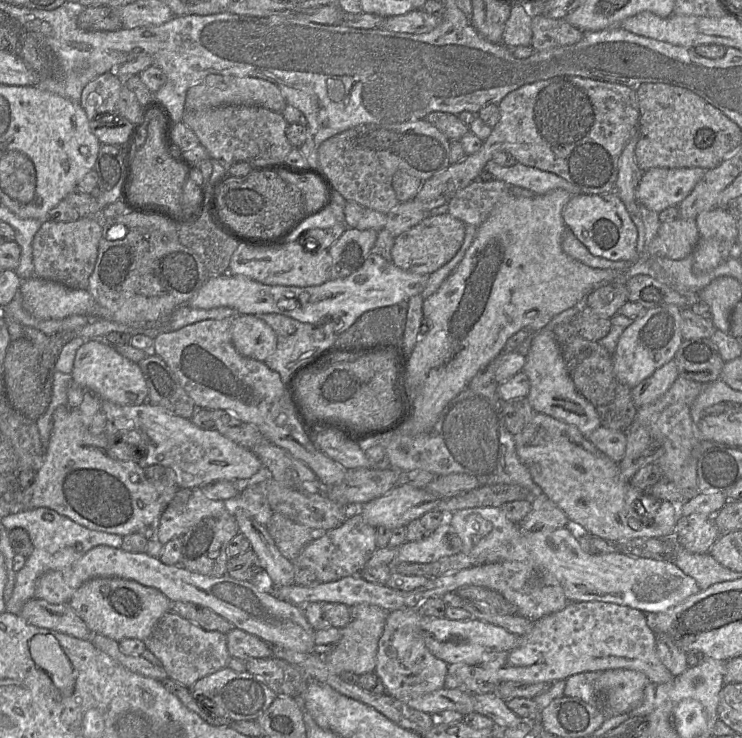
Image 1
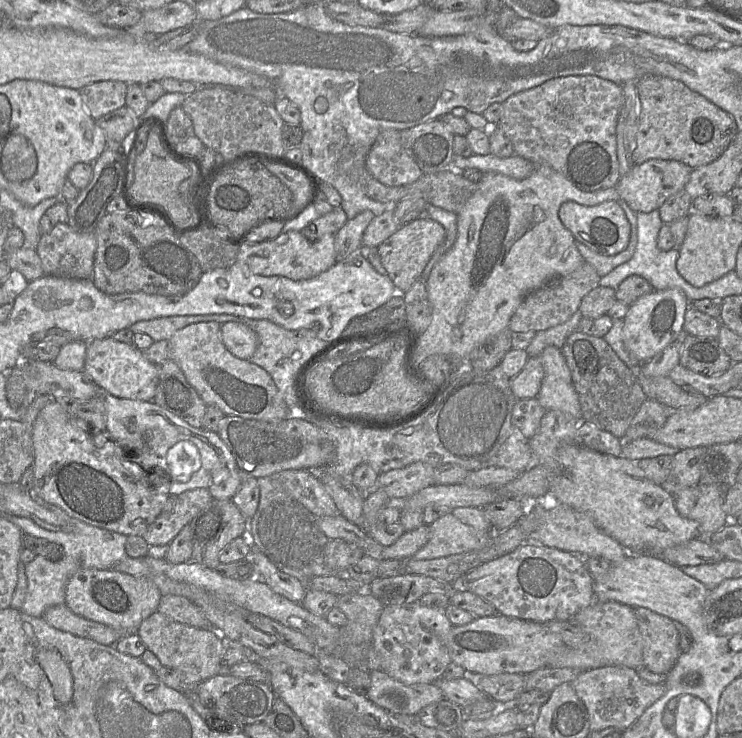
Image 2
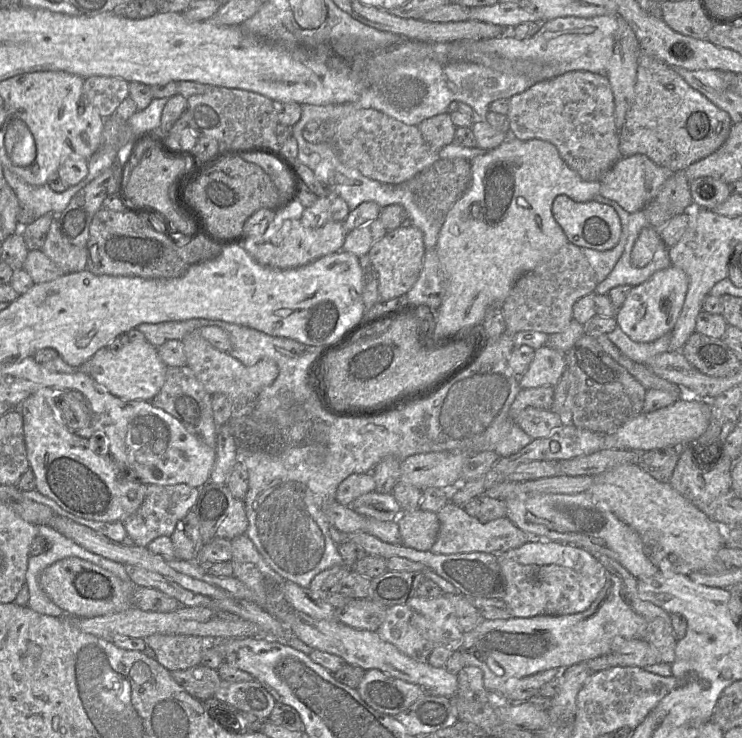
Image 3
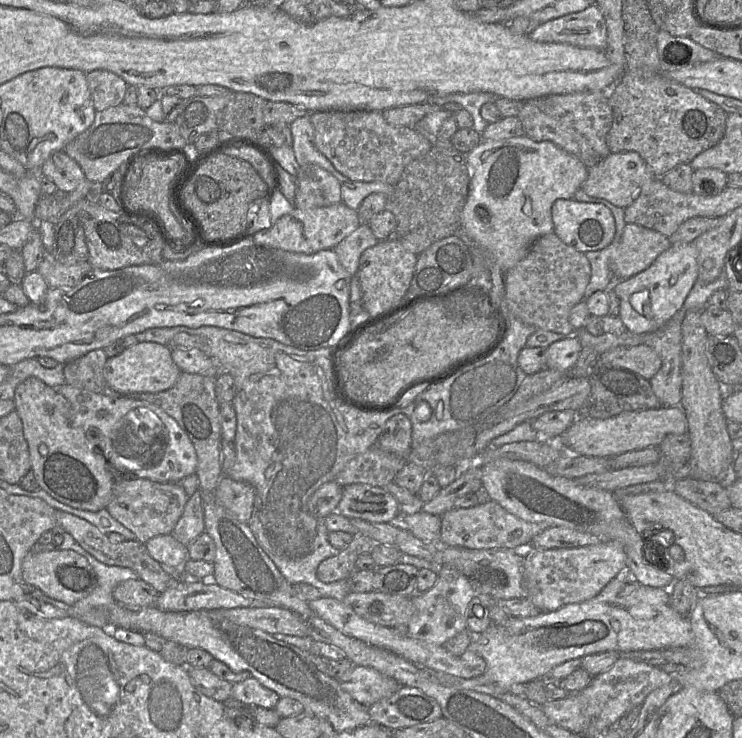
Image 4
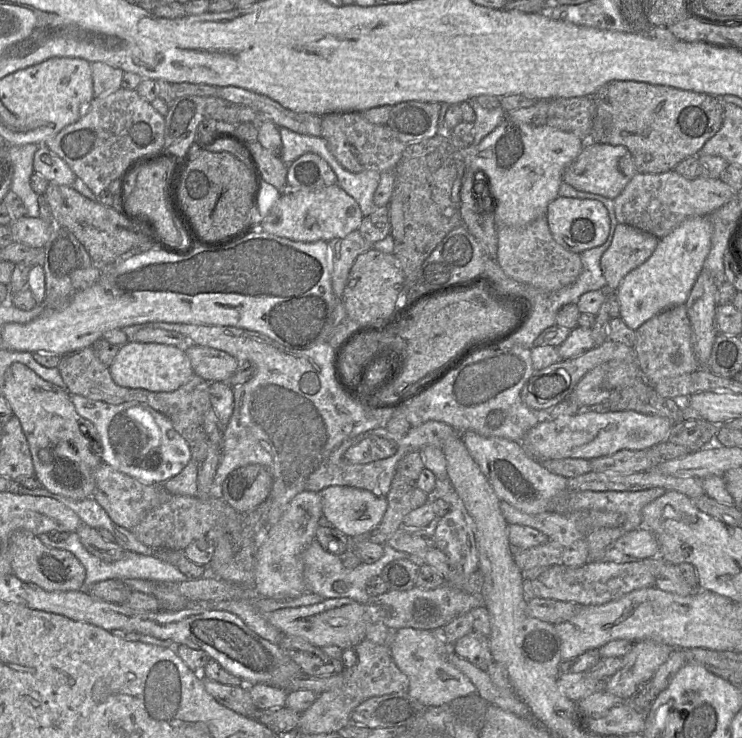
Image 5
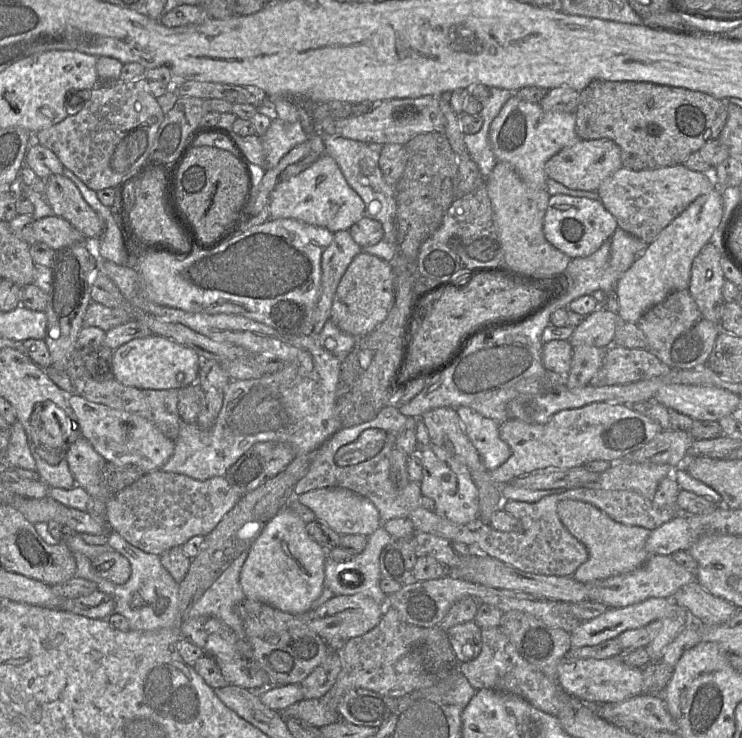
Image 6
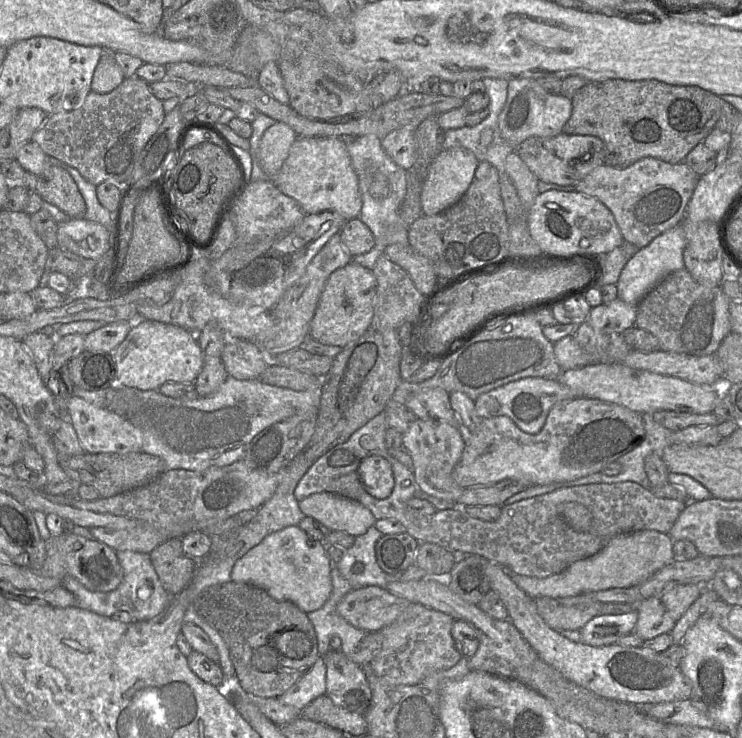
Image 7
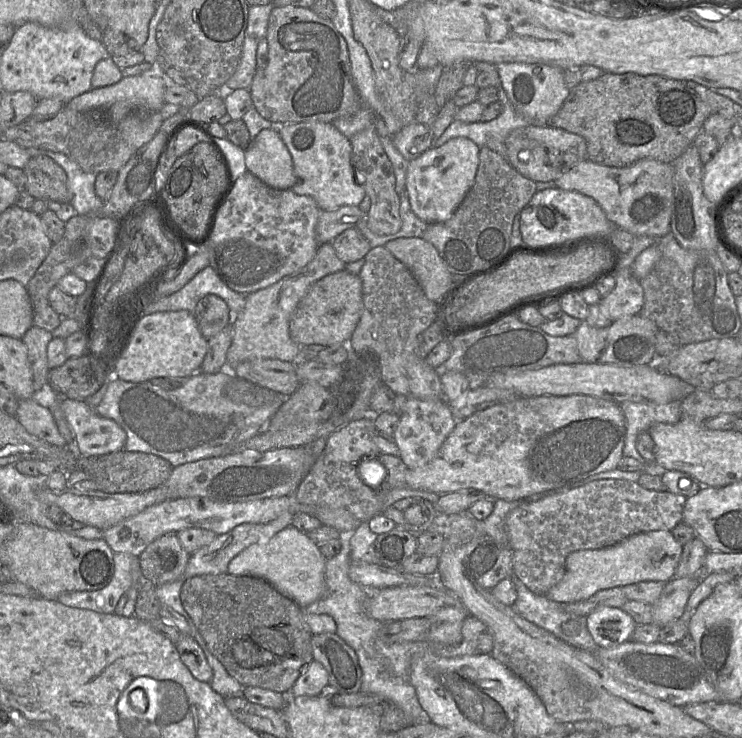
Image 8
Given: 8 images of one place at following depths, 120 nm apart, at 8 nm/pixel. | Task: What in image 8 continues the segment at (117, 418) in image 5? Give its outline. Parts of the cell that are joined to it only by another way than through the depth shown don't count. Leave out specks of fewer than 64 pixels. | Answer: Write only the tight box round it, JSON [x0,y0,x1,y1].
[62,399,127,457]

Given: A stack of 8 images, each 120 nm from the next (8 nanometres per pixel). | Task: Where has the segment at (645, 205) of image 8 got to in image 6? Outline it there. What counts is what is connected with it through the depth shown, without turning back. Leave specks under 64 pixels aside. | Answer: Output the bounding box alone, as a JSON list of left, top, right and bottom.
[596,164,717,244]

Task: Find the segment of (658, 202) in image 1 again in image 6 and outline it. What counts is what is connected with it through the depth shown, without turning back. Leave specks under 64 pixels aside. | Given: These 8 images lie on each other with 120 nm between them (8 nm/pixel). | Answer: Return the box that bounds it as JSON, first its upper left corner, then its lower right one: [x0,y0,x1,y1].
[545,139,622,191]

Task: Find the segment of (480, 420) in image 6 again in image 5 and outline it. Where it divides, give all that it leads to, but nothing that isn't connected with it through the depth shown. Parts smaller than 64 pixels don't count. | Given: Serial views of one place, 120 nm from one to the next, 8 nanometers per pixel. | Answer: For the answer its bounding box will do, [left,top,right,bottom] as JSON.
[462,430,569,514]

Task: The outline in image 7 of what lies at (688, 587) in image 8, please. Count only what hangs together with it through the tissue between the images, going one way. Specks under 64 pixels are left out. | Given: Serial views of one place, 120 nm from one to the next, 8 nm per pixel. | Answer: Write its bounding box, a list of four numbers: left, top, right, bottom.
[633,597,676,641]

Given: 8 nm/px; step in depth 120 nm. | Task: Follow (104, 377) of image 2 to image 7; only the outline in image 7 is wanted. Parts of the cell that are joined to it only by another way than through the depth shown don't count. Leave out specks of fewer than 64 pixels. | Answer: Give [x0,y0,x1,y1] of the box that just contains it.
[113,319,204,390]

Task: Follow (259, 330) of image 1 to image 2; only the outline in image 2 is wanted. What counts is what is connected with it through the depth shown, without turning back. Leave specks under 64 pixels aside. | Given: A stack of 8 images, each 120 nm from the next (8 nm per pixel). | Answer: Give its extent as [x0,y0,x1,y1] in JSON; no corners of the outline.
[220,322,258,360]

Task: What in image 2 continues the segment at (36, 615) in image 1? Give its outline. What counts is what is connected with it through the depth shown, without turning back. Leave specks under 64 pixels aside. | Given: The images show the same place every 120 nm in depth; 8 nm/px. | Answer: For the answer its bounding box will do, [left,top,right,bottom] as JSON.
[41,603,123,646]

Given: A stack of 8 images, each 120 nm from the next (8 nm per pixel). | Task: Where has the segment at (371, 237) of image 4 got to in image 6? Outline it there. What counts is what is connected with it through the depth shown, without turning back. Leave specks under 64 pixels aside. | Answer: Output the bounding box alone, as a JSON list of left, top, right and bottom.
[312,231,362,335]

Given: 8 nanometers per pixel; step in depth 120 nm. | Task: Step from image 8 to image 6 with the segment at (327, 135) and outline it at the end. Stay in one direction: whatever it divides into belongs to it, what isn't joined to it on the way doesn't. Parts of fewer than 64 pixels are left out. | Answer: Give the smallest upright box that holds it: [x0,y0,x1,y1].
[268,154,364,233]

